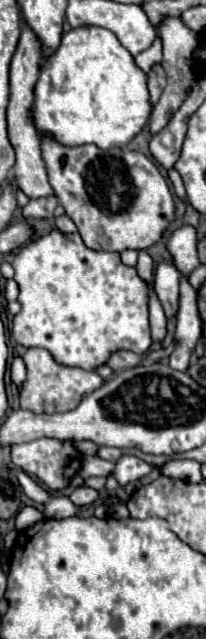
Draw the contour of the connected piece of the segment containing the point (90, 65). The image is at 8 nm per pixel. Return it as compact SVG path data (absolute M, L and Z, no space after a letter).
M84 25L64 33L60 47L54 53L42 57L40 75L34 85L30 119L38 133L48 133L56 143L64 147L94 143L100 149L110 149L126 145L136 133L140 133L148 121L150 109L152 105L146 89L146 75L136 67L134 57L120 45L112 31L96 25Z

